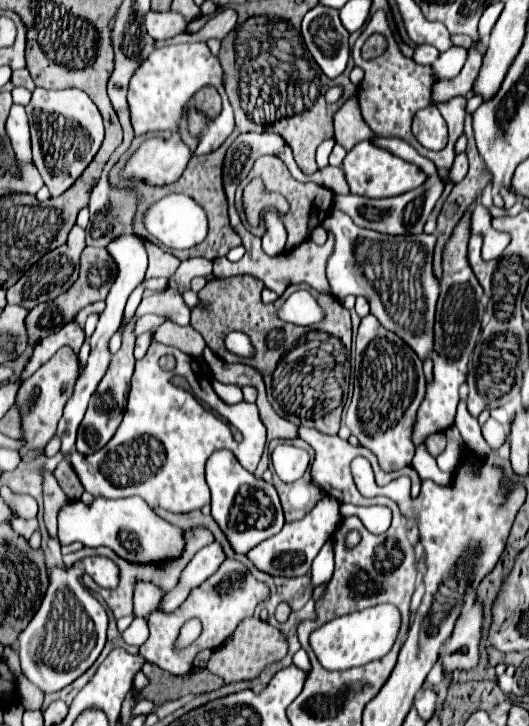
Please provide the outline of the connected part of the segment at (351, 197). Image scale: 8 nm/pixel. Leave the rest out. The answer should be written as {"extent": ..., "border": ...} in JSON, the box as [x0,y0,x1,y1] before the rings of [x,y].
{"extent":[333,138,445,234],"border":[[[375,138],[373,144],[397,154],[399,158],[419,166],[425,174],[427,174],[427,180],[423,184],[423,188],[415,188],[413,192],[407,192],[407,194],[401,194],[401,196],[393,196],[393,198],[379,198],[379,200],[371,200],[371,198],[363,198],[363,196],[355,196],[355,194],[347,194],[347,196],[335,196],[335,202],[333,206],[339,208],[341,212],[349,214],[351,220],[355,220],[357,226],[361,228],[369,228],[369,230],[377,230],[377,232],[383,232],[383,234],[421,234],[423,232],[423,226],[429,218],[429,214],[433,212],[437,200],[441,198],[443,190],[445,190],[445,182],[441,180],[437,168],[433,166],[433,162],[421,154],[417,154],[407,142],[399,140],[399,138]]]}

